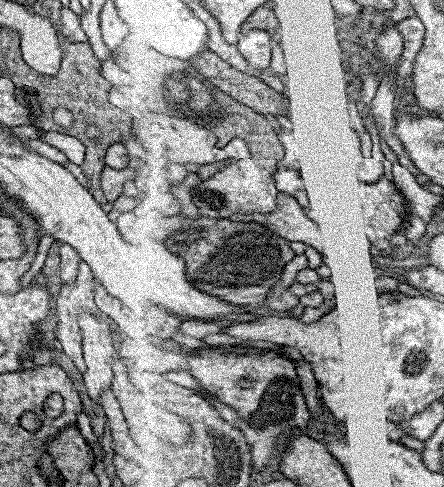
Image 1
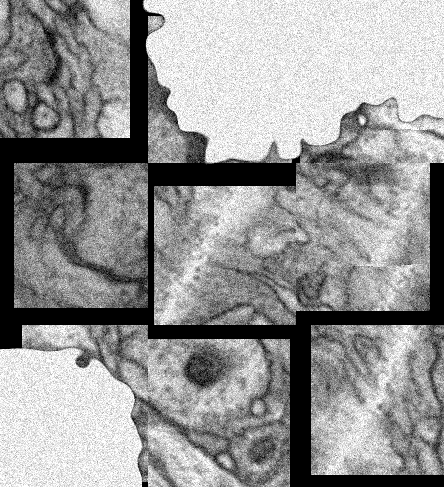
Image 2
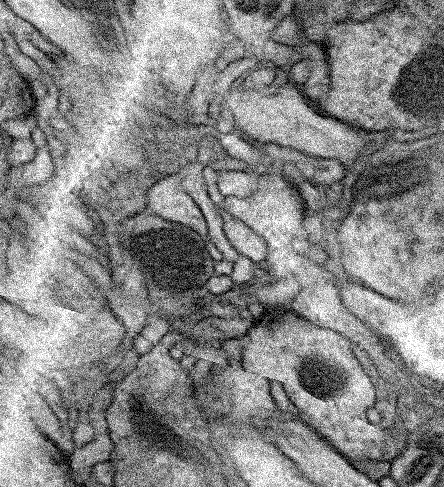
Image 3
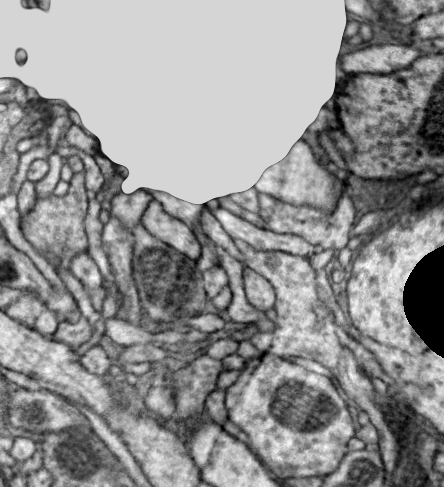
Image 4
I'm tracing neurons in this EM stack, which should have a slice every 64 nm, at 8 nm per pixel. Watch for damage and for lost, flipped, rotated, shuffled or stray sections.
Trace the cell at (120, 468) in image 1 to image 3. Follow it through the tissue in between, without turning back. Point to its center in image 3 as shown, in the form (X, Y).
(104, 472)

